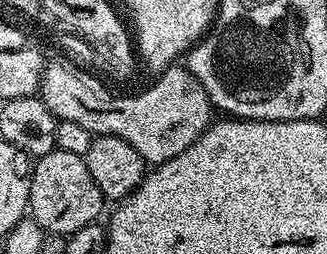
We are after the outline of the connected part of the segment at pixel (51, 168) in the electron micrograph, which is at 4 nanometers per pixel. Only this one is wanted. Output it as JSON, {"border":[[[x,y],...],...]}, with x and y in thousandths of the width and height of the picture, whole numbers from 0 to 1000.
{"border":[[[171,583],[101,642],[86,843],[144,925],[211,929],[269,882],[300,874],[309,862],[312,807],[312,760],[306,740],[294,740],[294,709],[281,709],[281,677],[269,677],[260,622]]]}

